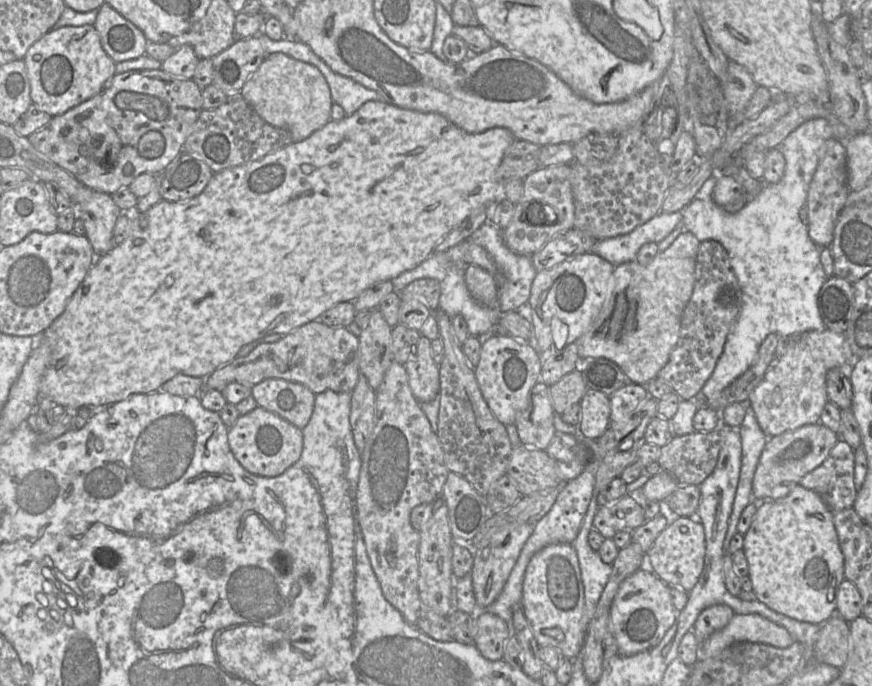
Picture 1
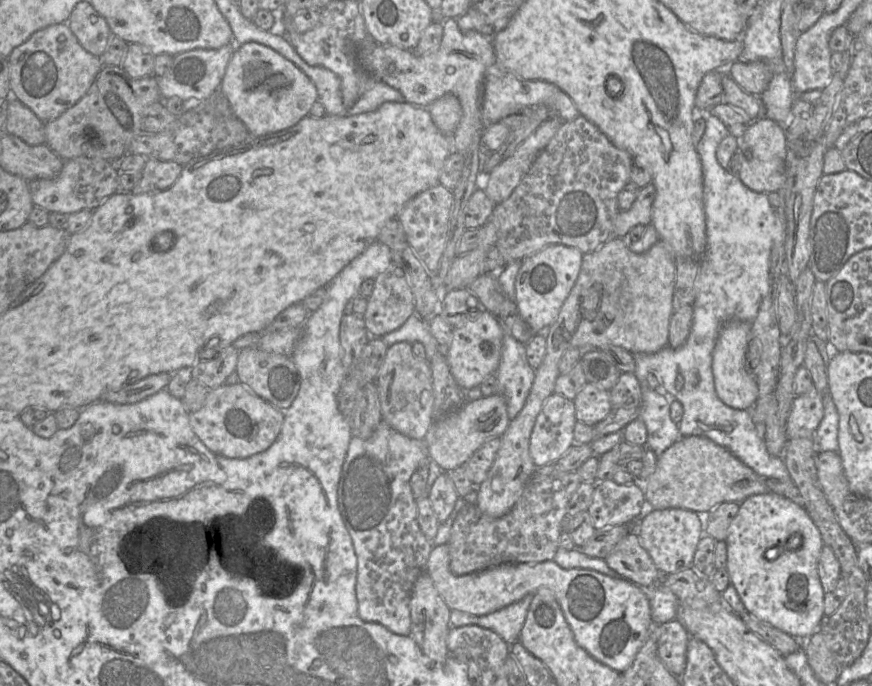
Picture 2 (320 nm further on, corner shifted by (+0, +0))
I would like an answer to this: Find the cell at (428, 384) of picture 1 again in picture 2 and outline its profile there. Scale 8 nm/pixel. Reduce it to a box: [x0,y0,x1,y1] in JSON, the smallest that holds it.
[376,342,434,440]

